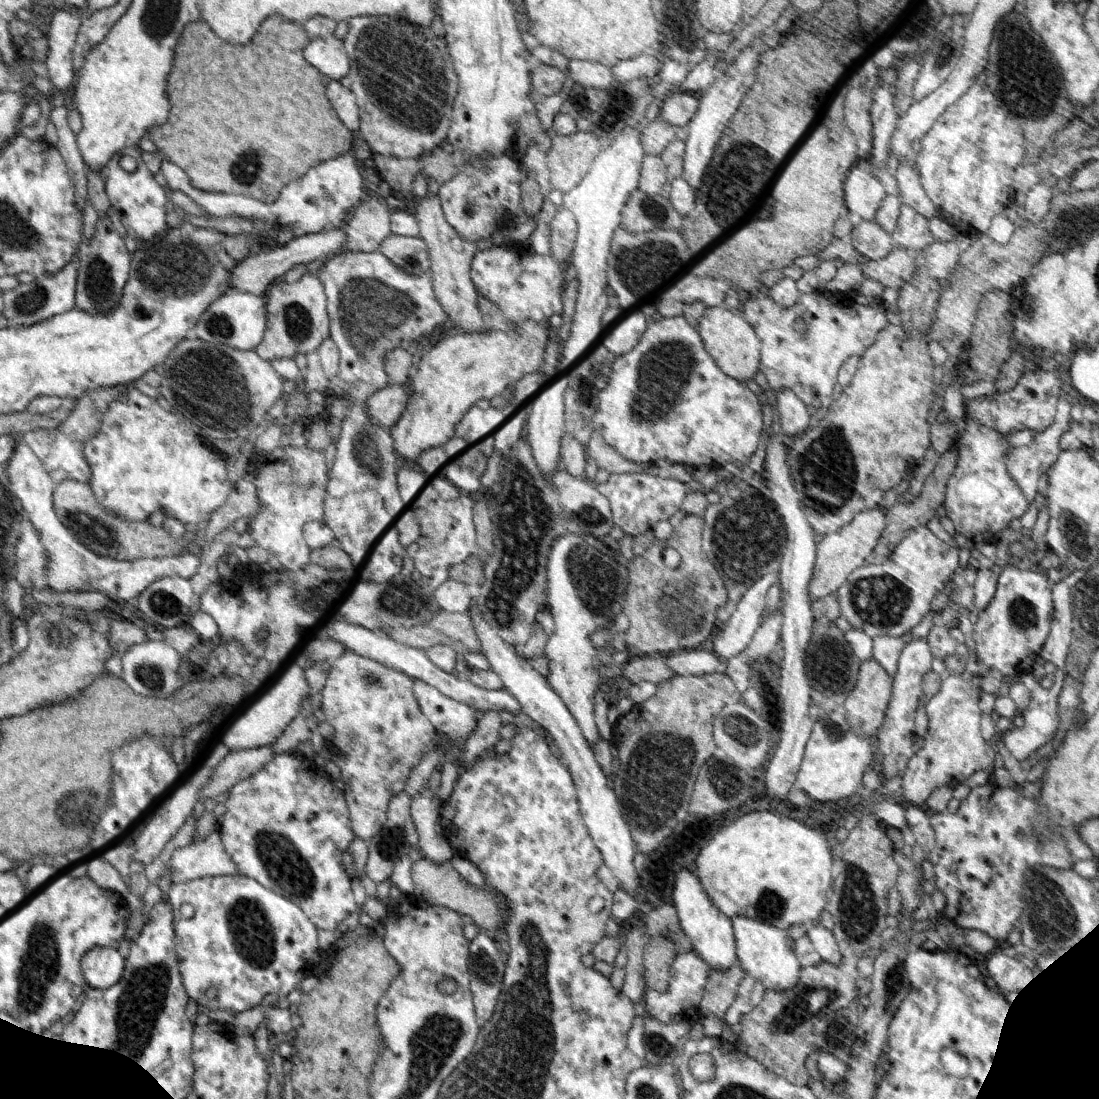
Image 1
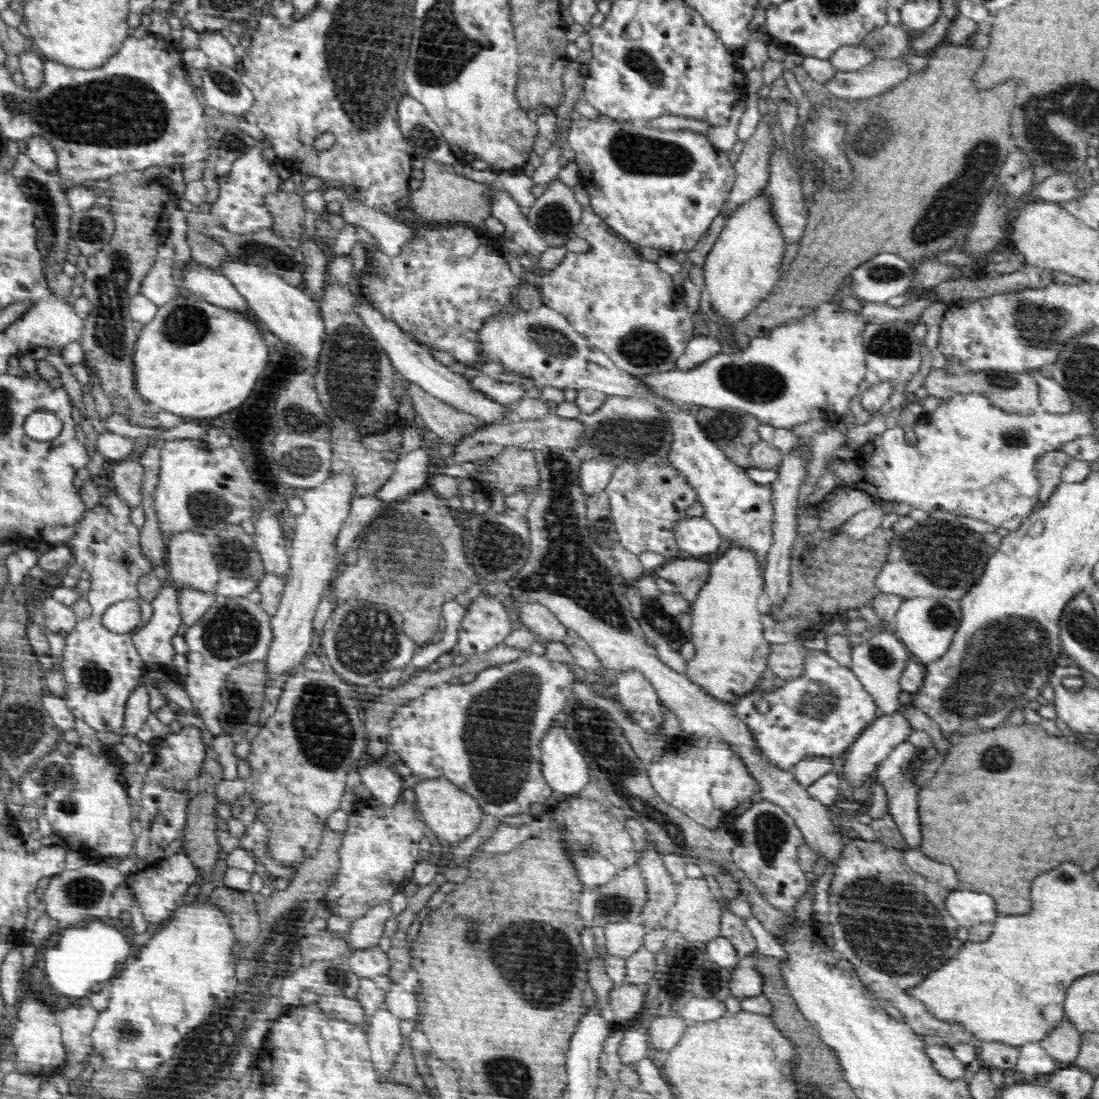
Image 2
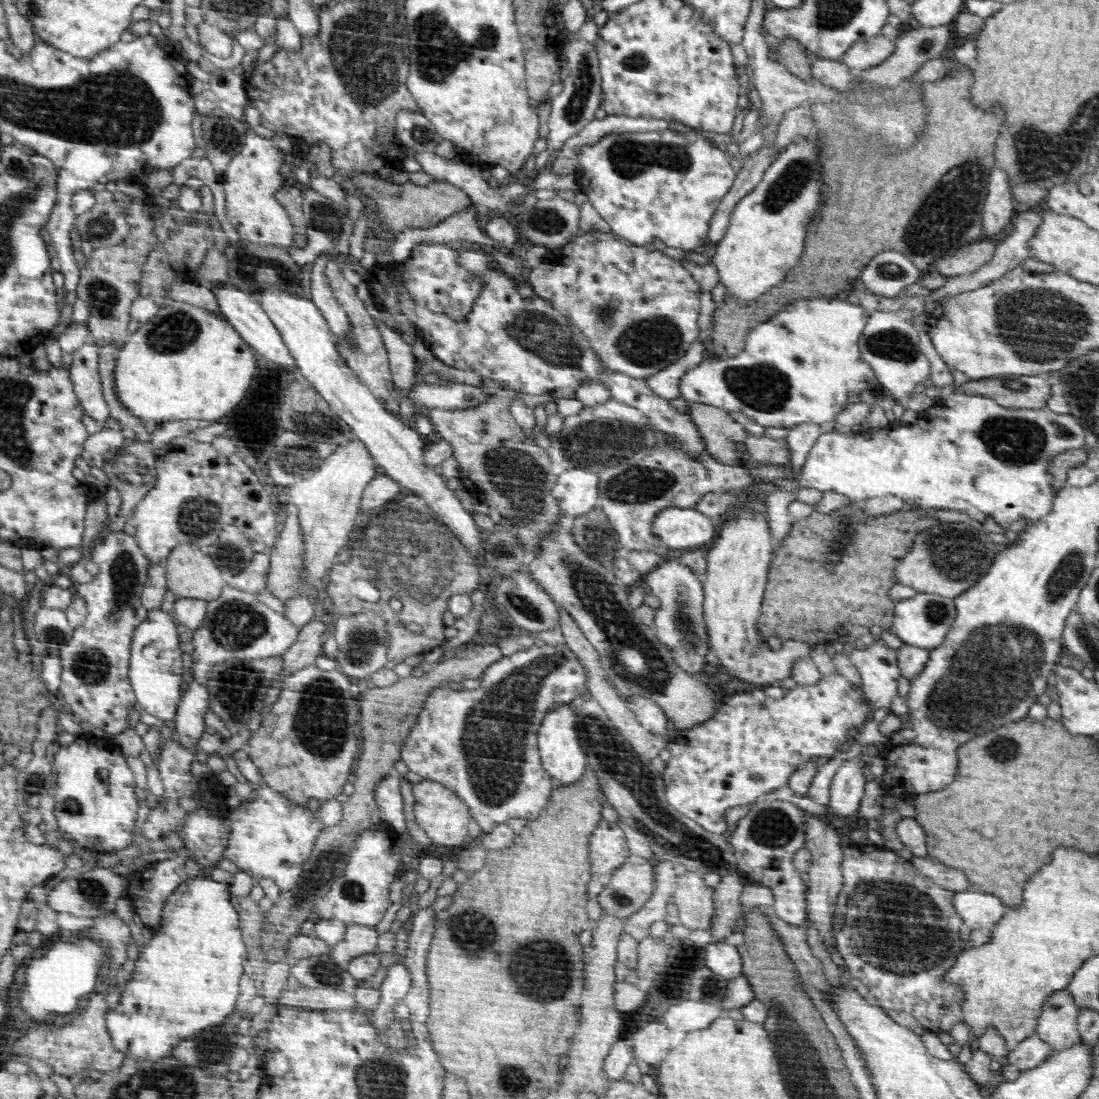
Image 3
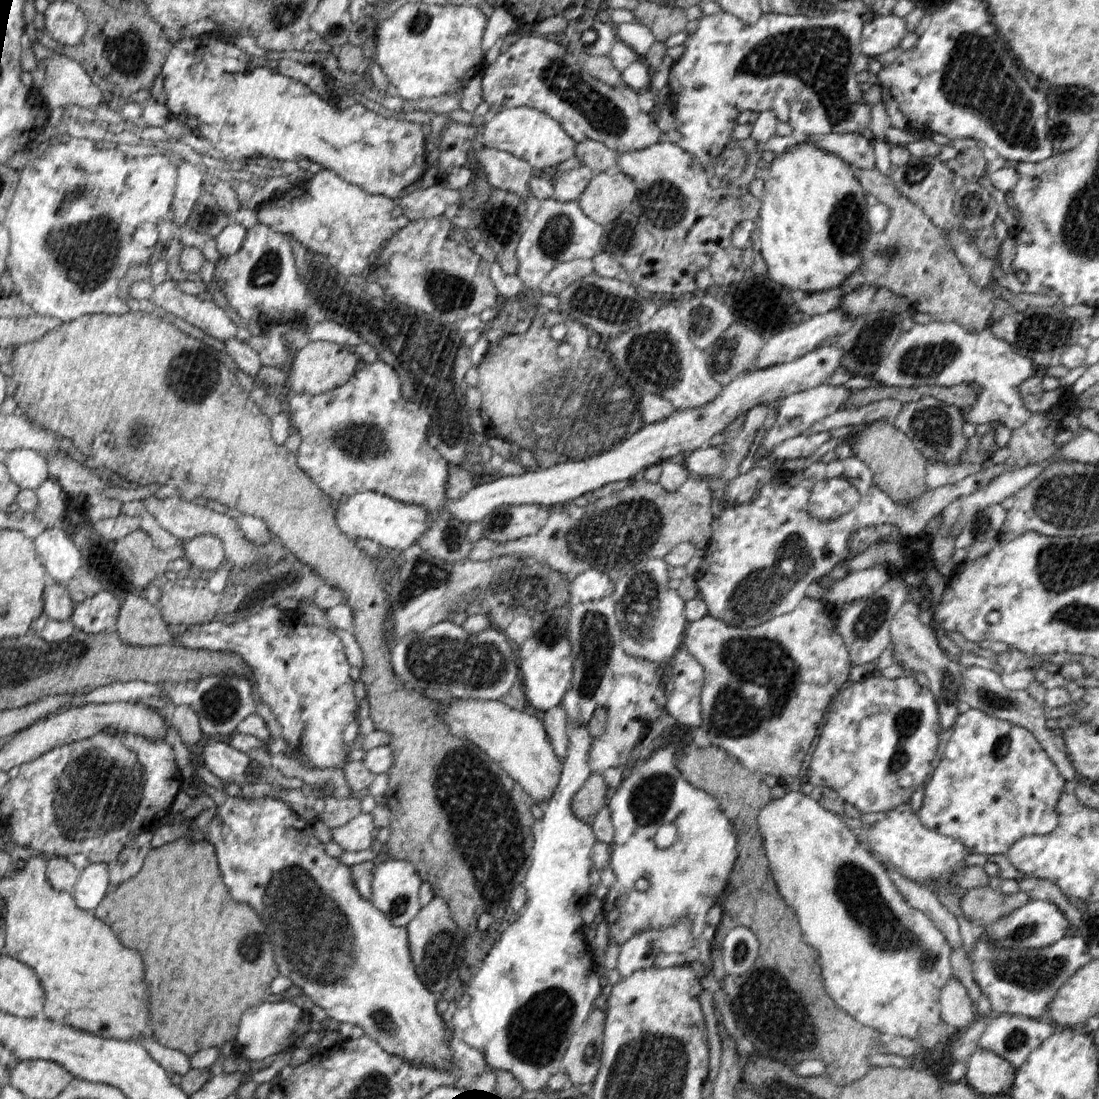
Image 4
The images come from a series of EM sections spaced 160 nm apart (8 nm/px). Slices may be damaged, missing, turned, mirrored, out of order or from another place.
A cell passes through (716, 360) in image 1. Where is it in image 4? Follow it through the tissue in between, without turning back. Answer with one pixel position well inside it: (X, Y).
(319, 367)

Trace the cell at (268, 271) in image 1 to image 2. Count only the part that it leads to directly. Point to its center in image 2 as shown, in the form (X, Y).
(861, 762)

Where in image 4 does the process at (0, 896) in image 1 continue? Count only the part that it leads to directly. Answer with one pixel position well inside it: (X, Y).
(990, 1075)

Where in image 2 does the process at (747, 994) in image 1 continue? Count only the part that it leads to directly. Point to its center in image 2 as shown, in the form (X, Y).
(158, 287)

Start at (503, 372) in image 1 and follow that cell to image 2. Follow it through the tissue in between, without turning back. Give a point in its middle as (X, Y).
(731, 654)

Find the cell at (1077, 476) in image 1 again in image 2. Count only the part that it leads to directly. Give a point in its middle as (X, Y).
(97, 818)

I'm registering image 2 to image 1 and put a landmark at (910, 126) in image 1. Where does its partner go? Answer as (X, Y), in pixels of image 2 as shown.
(384, 1079)

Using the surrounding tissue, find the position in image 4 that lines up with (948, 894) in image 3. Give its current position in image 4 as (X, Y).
(117, 850)

